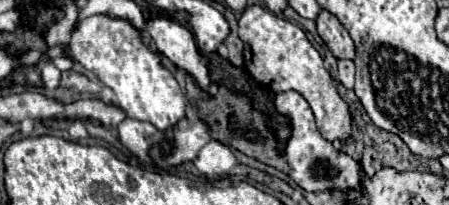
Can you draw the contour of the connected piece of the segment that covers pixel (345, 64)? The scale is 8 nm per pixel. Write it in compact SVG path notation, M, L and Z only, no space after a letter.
M338 61L338 73L340 81L346 89L352 89L354 85L354 63L352 61Z

